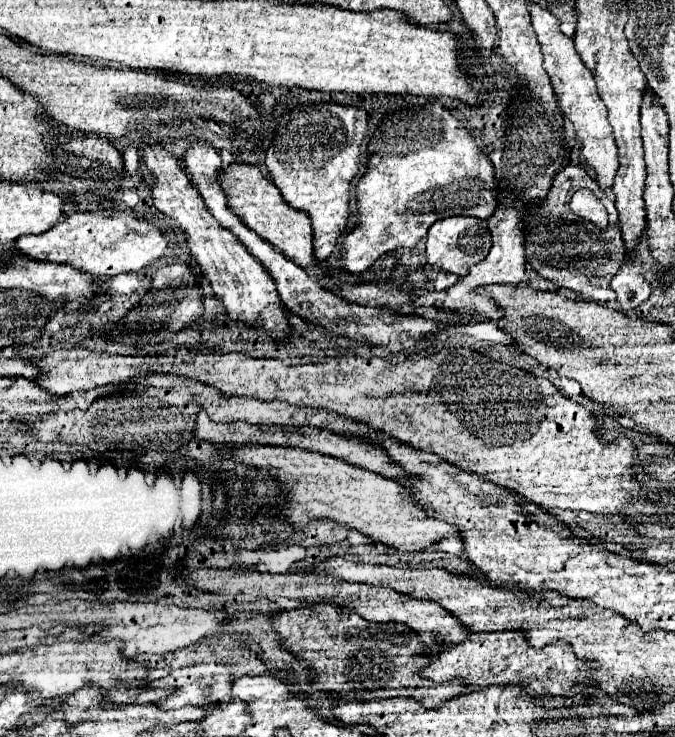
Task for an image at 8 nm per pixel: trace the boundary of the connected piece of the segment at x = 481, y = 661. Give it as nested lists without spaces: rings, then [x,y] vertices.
[[[507,630],[507,632],[473,632],[465,642],[455,648],[441,652],[439,660],[429,664],[421,676],[433,682],[447,682],[451,678],[463,678],[467,686],[487,688],[493,684],[523,684],[531,690],[531,694],[541,696],[545,690],[553,696],[571,697],[579,693],[583,686],[593,680],[599,664],[595,660],[577,658],[571,650],[571,644],[565,640],[555,640],[539,650],[529,644],[529,638],[523,630]]]

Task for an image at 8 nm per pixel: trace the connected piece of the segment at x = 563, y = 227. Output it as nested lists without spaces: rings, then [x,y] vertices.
[[[565,166],[561,172],[557,172],[547,198],[527,208],[523,218],[525,256],[531,268],[541,278],[553,282],[559,288],[573,290],[577,298],[593,300],[593,302],[615,302],[617,294],[611,290],[609,282],[615,276],[615,272],[619,272],[623,260],[627,260],[627,250],[619,230],[619,220],[617,216],[609,216],[609,226],[605,230],[599,230],[595,224],[583,220],[581,216],[575,216],[569,210],[567,206],[569,198],[561,190],[561,180],[571,180],[565,182],[563,188],[599,188],[599,184],[591,176],[587,178],[583,176],[587,174],[579,166]]]

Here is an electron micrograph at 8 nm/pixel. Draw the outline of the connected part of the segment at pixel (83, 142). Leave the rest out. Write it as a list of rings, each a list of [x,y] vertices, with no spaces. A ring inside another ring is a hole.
[[[75,138],[75,140],[61,140],[61,146],[67,152],[87,156],[89,160],[97,160],[101,164],[107,164],[113,168],[113,172],[123,170],[121,154],[111,146],[107,138]]]

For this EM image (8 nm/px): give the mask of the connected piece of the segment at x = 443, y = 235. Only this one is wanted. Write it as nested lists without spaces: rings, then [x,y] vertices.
[[[451,216],[435,222],[429,228],[426,242],[427,262],[439,270],[465,276],[469,268],[477,262],[481,262],[491,248],[491,234],[485,220],[471,218],[471,216]]]

